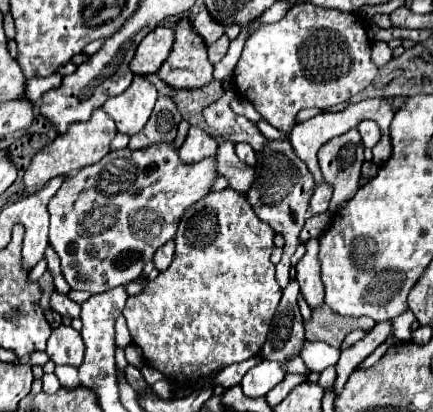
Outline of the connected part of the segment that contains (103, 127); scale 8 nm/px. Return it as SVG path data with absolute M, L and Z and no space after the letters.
M102 108L94 110L92 116L90 116L90 120L70 124L66 134L58 136L54 142L50 142L46 148L42 148L32 158L32 164L30 164L30 168L24 174L24 186L40 190L44 186L44 182L48 182L50 178L68 176L68 174L74 174L76 170L84 168L88 164L100 162L100 158L104 158L110 152L110 142L112 142L114 136L116 136L116 124L114 124L114 120Z

